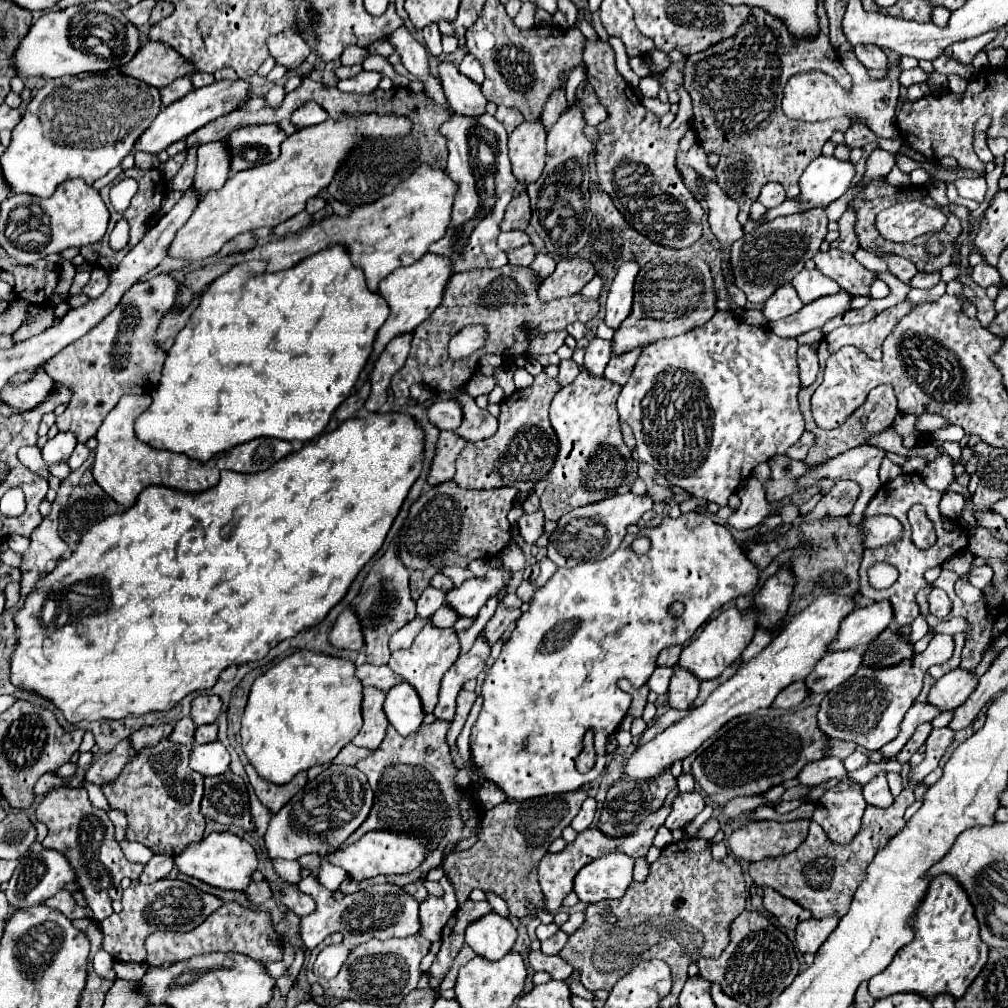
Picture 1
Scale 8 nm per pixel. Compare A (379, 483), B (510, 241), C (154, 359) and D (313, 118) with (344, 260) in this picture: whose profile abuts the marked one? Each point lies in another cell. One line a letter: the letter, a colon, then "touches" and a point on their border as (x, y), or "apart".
A: touches (314, 438)
B: apart
C: touches (161, 371)
D: apart

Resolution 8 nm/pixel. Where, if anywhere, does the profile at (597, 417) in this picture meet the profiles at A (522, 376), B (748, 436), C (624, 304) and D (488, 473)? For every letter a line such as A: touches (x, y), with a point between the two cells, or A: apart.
A: apart
B: touches (616, 404)
C: apart
D: touches (557, 440)

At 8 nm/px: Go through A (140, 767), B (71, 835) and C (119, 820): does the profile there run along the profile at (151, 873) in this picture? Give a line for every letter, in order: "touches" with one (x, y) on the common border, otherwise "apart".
A: touches (164, 854)
B: touches (142, 872)
C: apart

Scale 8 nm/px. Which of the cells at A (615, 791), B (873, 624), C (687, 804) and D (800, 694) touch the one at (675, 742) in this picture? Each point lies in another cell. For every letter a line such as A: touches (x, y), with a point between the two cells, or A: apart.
A: touches (646, 780)
B: touches (838, 627)
C: apart
D: touches (784, 688)

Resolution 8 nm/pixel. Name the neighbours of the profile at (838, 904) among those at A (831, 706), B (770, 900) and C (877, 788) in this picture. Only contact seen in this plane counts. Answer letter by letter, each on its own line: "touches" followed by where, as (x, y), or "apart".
A: apart
B: touches (791, 899)
C: touches (882, 806)

